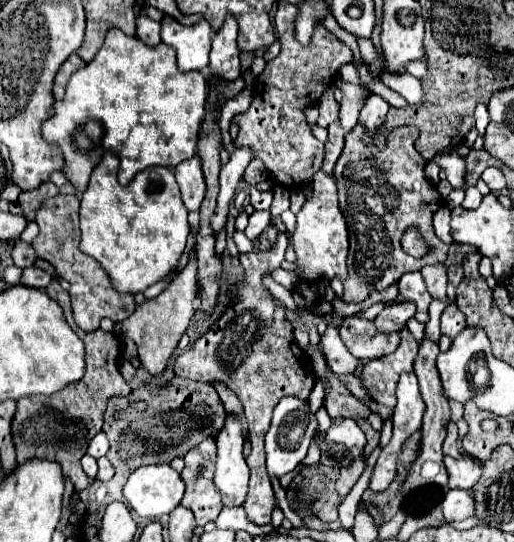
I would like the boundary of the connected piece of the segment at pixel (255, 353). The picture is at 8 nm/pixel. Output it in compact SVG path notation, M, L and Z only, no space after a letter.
M279 232L277 242L271 250L241 254L239 260L245 278L239 284L229 286L231 304L221 314L221 318L195 340L193 348L185 350L175 358L173 372L179 378L189 378L197 382L221 380L243 402L245 418L249 424L249 438L253 444L253 450L247 458L247 466L251 468L251 480L243 510L247 512L247 518L257 524L263 520L271 520L271 512L277 504L271 480L269 476L265 476L263 452L263 438L265 432L269 432L273 408L283 396L297 396L301 400L307 400L315 386L315 372L309 356L297 346L293 338L293 328L285 316L285 306L277 304L273 294L263 284L263 276L269 276L285 260L285 234Z

